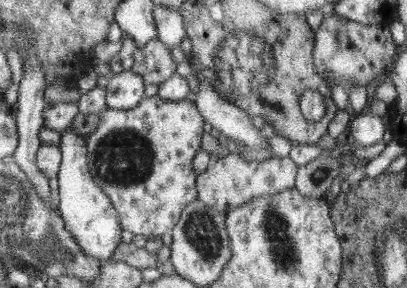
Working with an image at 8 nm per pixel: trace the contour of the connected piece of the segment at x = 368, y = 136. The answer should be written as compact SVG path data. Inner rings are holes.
M365 111L356 114L354 120L348 123L346 132L352 134L355 144L368 147L378 143L380 139L386 139L389 134L386 129L380 116Z

